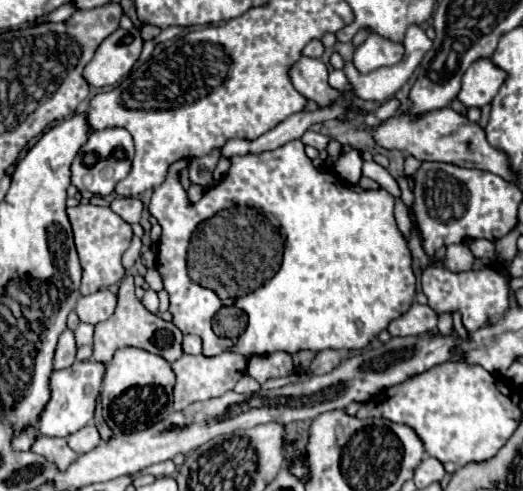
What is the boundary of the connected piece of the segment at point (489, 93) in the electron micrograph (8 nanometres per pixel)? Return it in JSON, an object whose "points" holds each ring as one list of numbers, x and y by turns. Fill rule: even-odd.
{"points":[[489,58,477,60,463,74,463,86,457,98,467,108,471,106,481,108,493,100,503,82,505,82,505,72,499,70]]}

